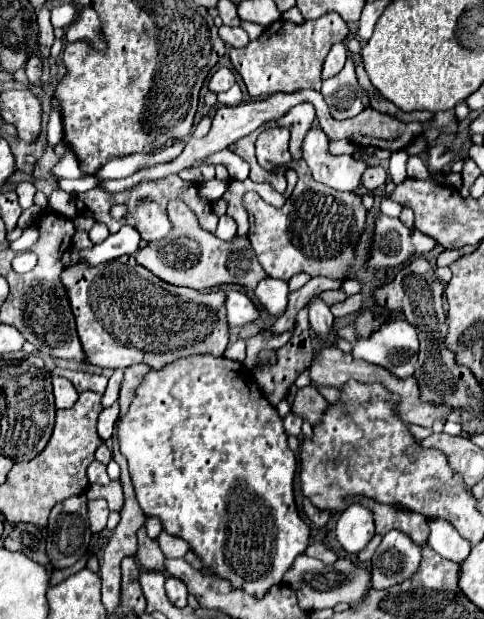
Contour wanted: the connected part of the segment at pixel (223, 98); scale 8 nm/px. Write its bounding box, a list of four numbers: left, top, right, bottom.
[217,83,242,106]

